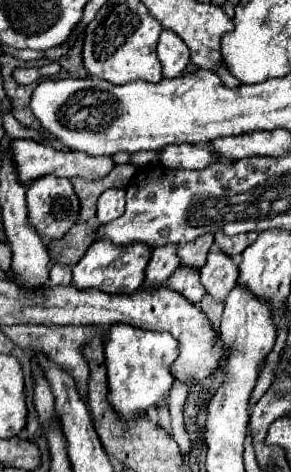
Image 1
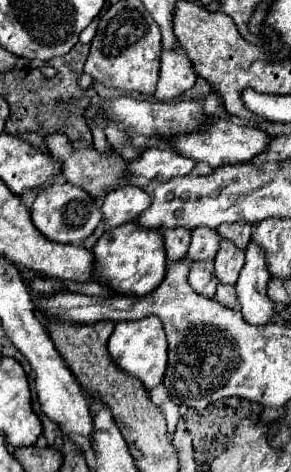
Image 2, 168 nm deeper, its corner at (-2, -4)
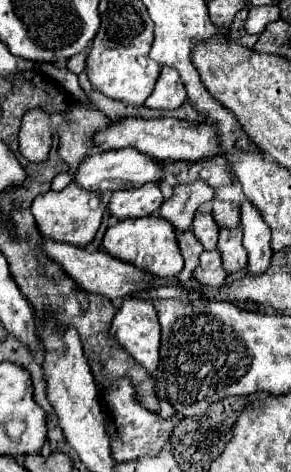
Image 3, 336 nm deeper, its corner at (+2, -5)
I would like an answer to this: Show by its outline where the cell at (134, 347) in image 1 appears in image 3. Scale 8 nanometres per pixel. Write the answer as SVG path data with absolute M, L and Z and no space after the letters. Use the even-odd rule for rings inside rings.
M125 298L121 310L117 312L111 336L139 362L147 372L153 372L159 362L159 338L161 326L157 320L157 310L151 300Z

